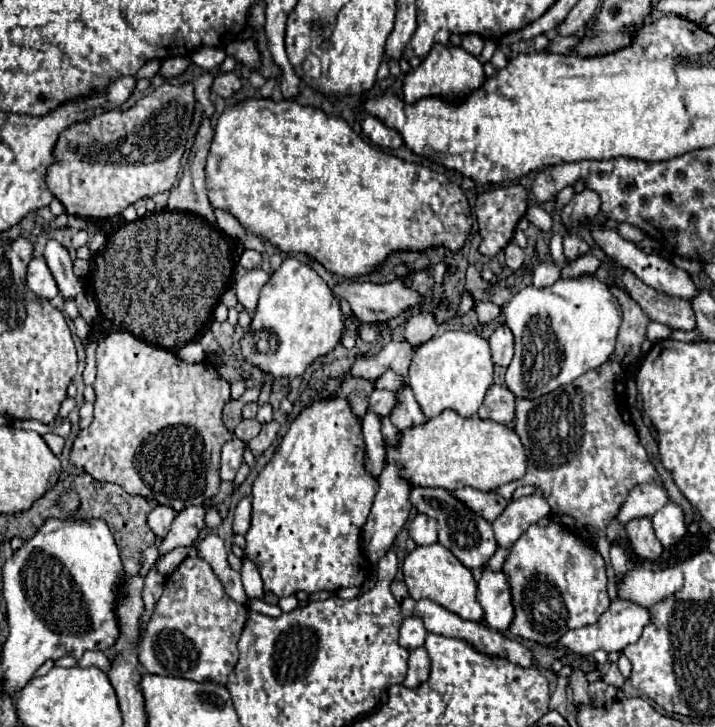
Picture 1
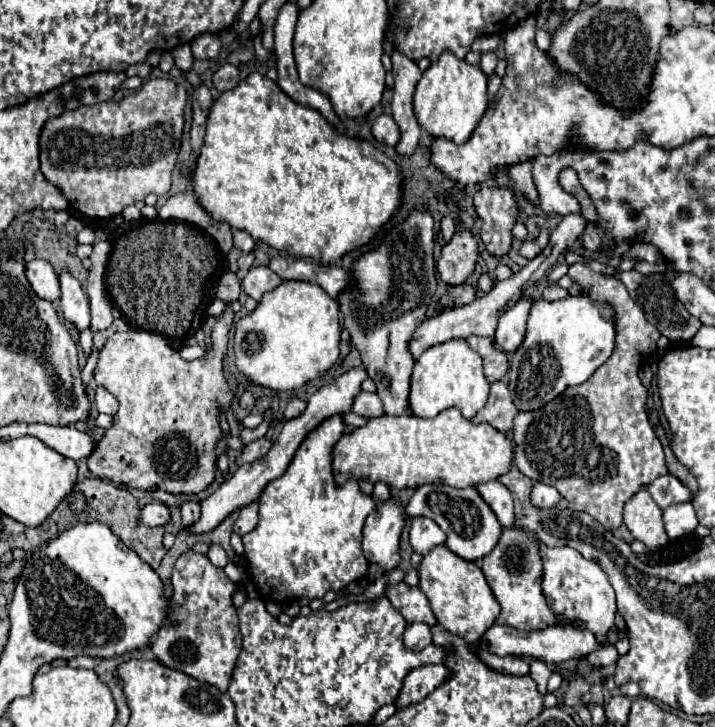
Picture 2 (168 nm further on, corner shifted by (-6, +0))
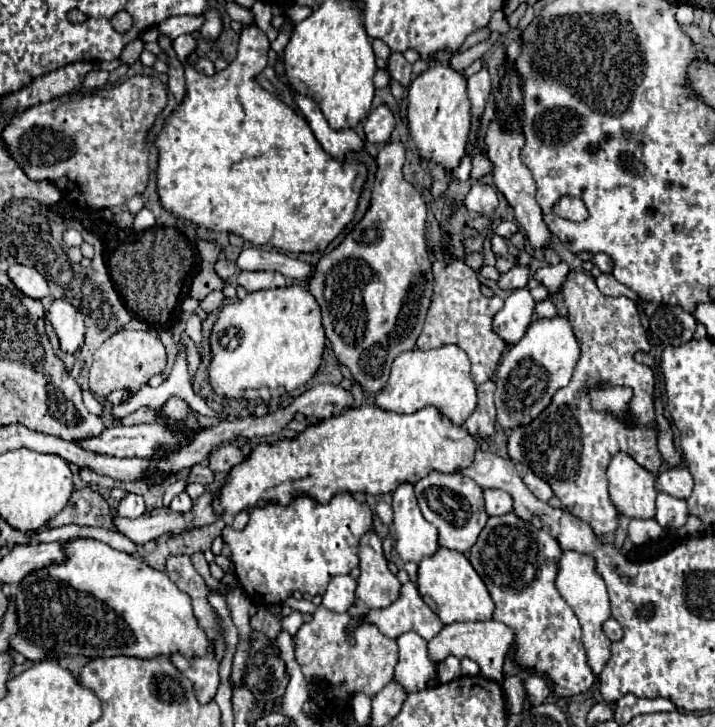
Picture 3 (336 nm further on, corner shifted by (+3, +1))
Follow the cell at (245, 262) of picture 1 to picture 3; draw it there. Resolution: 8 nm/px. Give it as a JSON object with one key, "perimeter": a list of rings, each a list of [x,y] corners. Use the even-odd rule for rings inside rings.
{"perimeter":[[[228,259],[218,261],[214,269],[216,269],[216,273],[218,273],[218,277],[220,277],[220,279],[228,279],[228,277],[232,277],[232,275],[236,273],[236,265],[234,265],[234,261],[230,261],[230,263],[228,263]]]}

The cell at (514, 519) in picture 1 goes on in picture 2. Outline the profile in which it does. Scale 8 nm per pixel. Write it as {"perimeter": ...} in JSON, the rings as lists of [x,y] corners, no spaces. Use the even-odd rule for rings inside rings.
{"perimeter":[[[541,482],[533,486],[531,504],[535,508],[555,508],[559,500],[561,500],[561,496],[553,486],[547,486],[547,484],[541,484]]]}

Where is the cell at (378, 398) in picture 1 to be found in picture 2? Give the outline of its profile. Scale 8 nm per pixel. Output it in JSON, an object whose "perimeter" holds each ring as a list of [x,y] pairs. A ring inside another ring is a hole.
{"perimeter":[[[361,392],[355,398],[353,412],[359,414],[359,416],[369,416],[369,418],[377,418],[377,416],[383,416],[385,414],[383,404],[381,404],[381,398],[377,394],[371,394],[371,392]]]}

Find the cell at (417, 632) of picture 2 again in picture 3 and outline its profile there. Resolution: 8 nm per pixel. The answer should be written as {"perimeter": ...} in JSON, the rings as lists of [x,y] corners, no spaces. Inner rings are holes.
{"perimeter":[[[404,633],[398,639],[398,663],[394,667],[394,683],[400,683],[406,693],[424,691],[436,679],[436,663],[428,655],[426,641],[418,633]]]}

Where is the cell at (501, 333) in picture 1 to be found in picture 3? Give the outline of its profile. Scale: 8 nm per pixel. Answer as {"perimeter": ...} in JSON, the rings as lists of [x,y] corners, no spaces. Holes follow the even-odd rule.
{"perimeter":[[[526,287],[512,291],[504,307],[494,317],[494,331],[508,343],[514,345],[522,339],[524,331],[528,329],[528,323],[532,323],[536,301],[532,299],[530,291]]]}

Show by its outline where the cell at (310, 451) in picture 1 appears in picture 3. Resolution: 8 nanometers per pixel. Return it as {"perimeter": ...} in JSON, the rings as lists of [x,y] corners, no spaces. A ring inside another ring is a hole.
{"perimeter":[[[338,493],[330,503],[320,505],[310,497],[296,497],[288,507],[268,505],[256,507],[250,511],[250,521],[244,529],[238,531],[225,527],[222,531],[224,543],[232,551],[234,571],[238,581],[248,595],[248,599],[256,605],[276,605],[288,599],[294,591],[324,595],[326,585],[336,575],[348,575],[354,567],[358,567],[358,545],[364,533],[372,529],[372,511],[366,503],[358,503],[350,493]]]}

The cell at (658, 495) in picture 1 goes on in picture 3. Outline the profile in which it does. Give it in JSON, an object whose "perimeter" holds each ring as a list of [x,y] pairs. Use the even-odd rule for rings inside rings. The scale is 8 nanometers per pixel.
{"perimeter":[[[686,467],[666,469],[658,475],[658,481],[656,481],[658,491],[666,491],[680,499],[688,499],[692,495],[692,487],[694,487],[694,479]]]}

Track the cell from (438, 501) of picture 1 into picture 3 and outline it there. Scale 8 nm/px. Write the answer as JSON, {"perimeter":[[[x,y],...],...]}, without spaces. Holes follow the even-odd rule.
{"perimeter":[[[432,471],[424,479],[420,479],[414,485],[420,511],[426,521],[430,521],[438,529],[438,543],[440,547],[454,549],[460,553],[468,553],[470,547],[476,543],[482,527],[486,525],[486,509],[484,509],[484,497],[482,487],[472,483],[472,479],[460,475],[460,473],[440,473]]]}

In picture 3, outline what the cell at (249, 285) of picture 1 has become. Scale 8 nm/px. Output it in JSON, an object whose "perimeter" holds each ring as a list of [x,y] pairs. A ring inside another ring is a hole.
{"perimeter":[[[242,271],[238,275],[238,285],[242,285],[246,291],[260,291],[260,289],[274,289],[274,287],[286,287],[288,281],[284,275],[276,271]]]}

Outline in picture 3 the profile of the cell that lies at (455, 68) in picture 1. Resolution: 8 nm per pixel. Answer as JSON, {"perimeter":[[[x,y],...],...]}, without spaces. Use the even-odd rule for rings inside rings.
{"perimeter":[[[434,63],[418,75],[408,89],[408,133],[416,143],[420,159],[440,165],[444,171],[454,171],[466,155],[470,133],[470,103],[466,95],[466,77],[450,65]]]}

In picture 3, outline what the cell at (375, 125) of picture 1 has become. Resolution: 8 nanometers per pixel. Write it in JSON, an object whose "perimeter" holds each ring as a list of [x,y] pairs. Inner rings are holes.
{"perimeter":[[[378,105],[376,109],[370,111],[370,115],[364,121],[366,139],[370,143],[384,145],[384,143],[388,143],[392,131],[394,131],[394,125],[396,125],[396,119],[394,119],[392,109],[388,105]]]}

